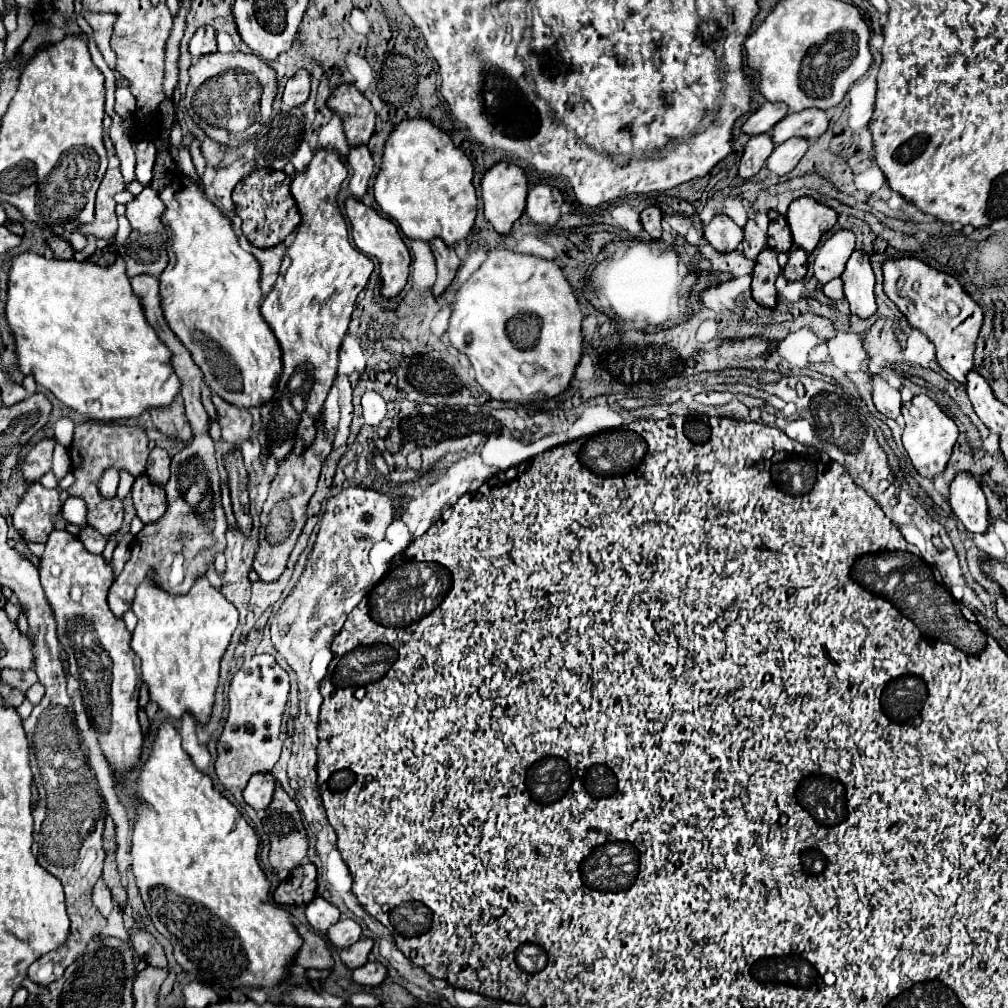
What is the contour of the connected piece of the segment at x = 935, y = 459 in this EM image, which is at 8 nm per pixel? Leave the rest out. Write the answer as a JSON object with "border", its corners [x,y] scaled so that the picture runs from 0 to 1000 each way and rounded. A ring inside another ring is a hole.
{"border":[[[919,391],[909,393],[903,401],[895,403],[895,413],[897,413],[897,431],[895,431],[895,438],[897,444],[907,460],[907,464],[911,466],[911,470],[915,470],[917,474],[927,474],[929,470],[937,468],[944,444],[948,440],[950,435],[950,423],[946,421],[944,415],[940,415],[927,397],[923,397]]]}

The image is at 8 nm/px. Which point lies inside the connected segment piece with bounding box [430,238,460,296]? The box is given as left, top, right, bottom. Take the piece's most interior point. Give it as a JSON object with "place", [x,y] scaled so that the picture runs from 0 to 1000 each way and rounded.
{"place":[442,258]}

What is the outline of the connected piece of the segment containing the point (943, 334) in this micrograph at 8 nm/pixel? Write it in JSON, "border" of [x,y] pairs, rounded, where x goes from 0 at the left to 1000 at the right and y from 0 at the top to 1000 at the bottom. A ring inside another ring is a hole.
{"border":[[[909,256],[881,258],[877,268],[877,292],[891,304],[891,308],[901,315],[903,323],[921,333],[929,343],[929,355],[937,369],[940,369],[948,379],[956,381],[958,371],[964,367],[964,351],[968,345],[968,335],[976,319],[974,306],[952,286],[952,282],[937,270],[929,270],[921,262]]]}

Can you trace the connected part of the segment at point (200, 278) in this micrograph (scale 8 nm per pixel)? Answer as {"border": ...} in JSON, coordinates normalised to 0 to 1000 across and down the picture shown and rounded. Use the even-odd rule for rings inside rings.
{"border":[[[175,173],[171,181],[159,190],[159,198],[165,208],[159,218],[167,226],[171,240],[171,254],[165,268],[159,272],[159,302],[163,315],[175,335],[187,345],[190,357],[202,371],[202,379],[218,395],[238,405],[258,403],[262,397],[272,393],[274,381],[280,371],[280,347],[268,323],[258,313],[258,264],[256,258],[242,250],[230,230],[228,218],[198,187],[198,181],[188,179],[185,173]]]}

